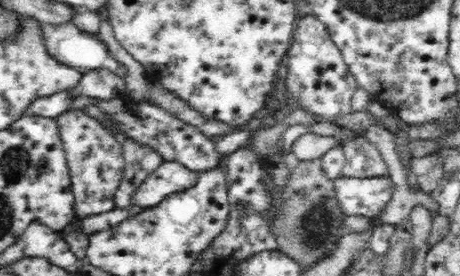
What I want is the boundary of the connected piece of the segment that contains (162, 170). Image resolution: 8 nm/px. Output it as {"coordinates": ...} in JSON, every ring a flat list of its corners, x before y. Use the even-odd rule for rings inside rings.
{"coordinates":[[176,161,161,162,131,192,131,203,141,209,155,207,170,193,193,185,197,175]]}

